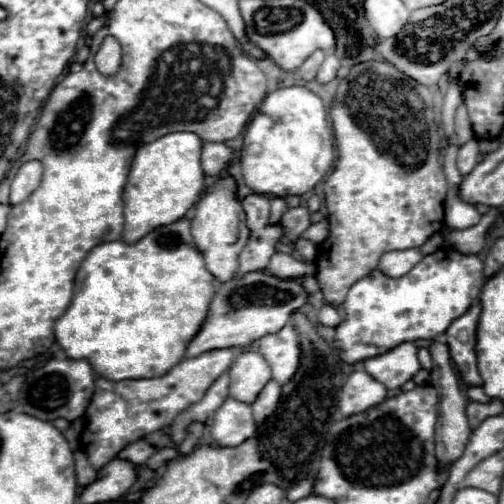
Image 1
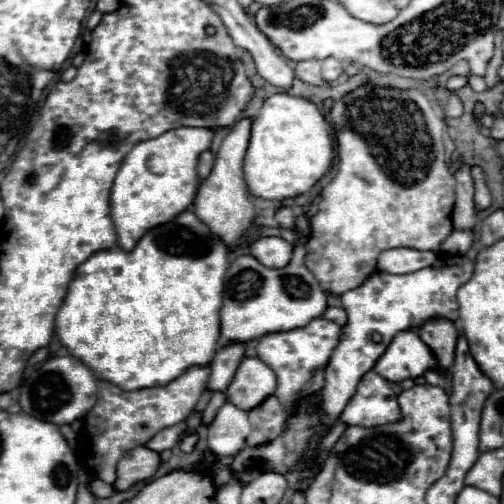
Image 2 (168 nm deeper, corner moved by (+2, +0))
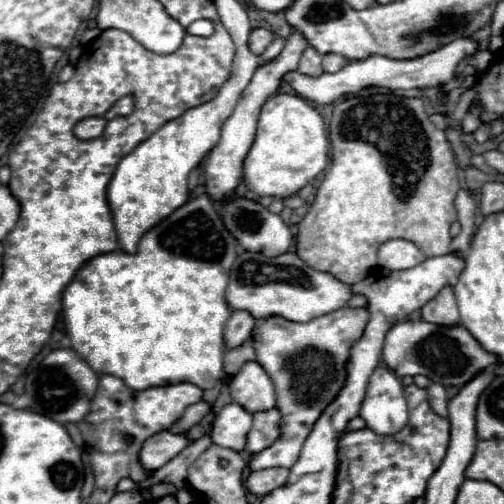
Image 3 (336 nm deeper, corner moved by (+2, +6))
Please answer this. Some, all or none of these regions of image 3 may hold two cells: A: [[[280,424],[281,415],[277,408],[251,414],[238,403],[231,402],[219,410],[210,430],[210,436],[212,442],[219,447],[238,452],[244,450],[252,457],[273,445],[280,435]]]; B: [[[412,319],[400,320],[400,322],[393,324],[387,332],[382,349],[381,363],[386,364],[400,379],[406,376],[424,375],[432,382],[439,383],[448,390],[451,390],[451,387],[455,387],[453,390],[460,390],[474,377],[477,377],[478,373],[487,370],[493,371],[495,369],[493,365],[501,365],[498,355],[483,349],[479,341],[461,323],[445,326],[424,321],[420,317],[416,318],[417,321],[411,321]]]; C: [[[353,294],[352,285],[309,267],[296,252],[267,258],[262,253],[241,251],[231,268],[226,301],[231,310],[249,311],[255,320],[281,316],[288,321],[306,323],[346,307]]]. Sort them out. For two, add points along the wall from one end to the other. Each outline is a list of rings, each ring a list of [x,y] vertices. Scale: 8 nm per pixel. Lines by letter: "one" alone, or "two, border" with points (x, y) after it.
A: two, border (253, 414), (248, 432), (244, 450)
B: one
C: one

